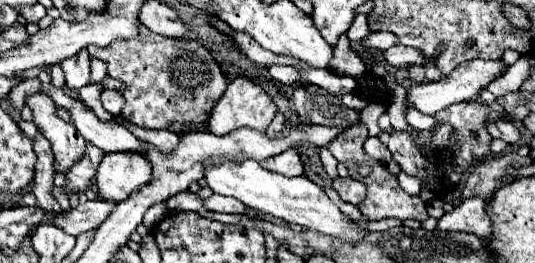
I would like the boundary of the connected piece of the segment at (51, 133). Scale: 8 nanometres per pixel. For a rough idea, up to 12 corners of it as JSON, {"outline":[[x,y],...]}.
{"outline":[[47,95],[27,105],[49,139],[61,173],[85,155],[85,139],[57,117]]}

